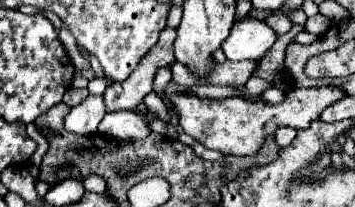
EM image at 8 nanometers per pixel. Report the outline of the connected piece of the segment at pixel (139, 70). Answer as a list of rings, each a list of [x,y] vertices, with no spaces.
[[[163,29],[157,45],[139,61],[135,71],[123,83],[111,83],[105,89],[103,101],[107,113],[135,111],[143,103],[143,97],[153,91],[155,71],[175,61],[171,59],[171,39],[175,39],[175,29]]]

